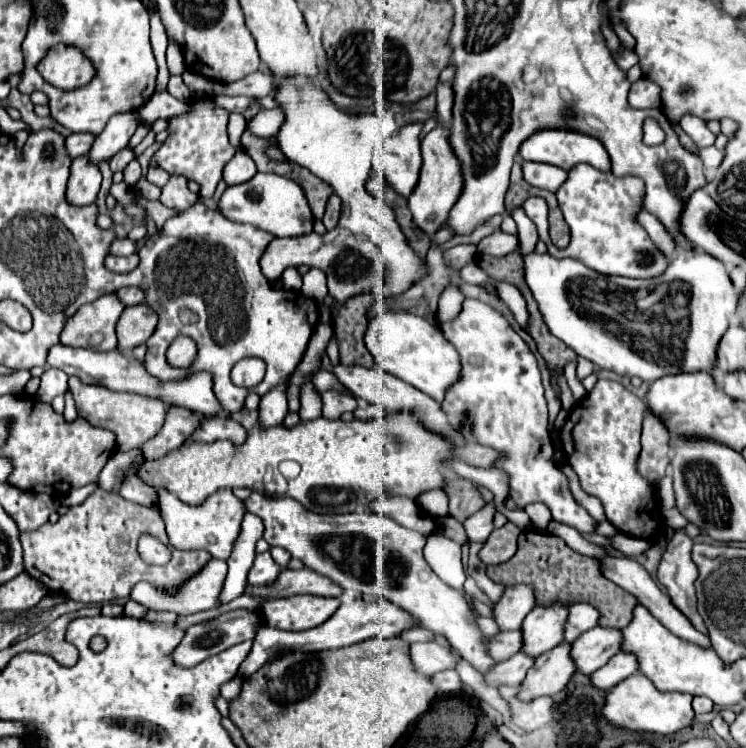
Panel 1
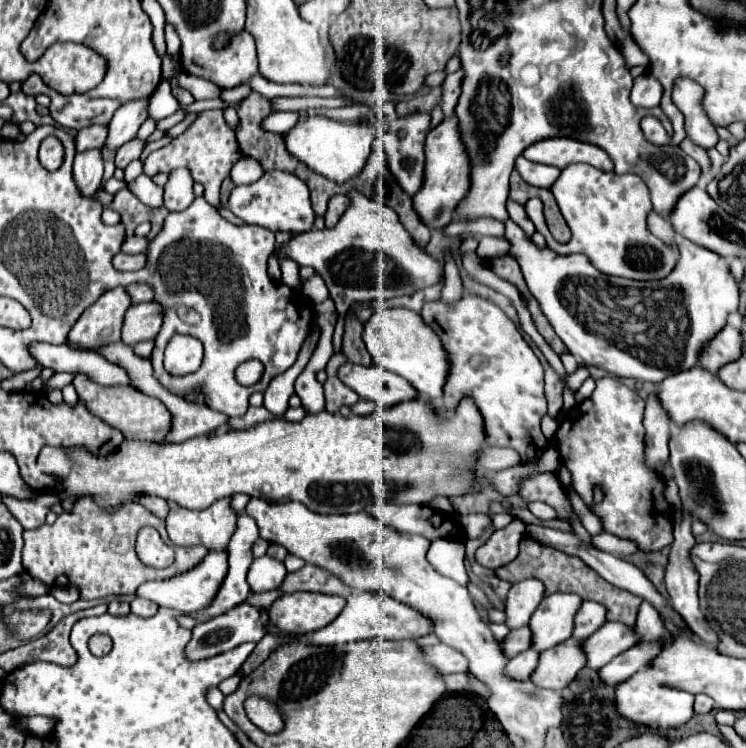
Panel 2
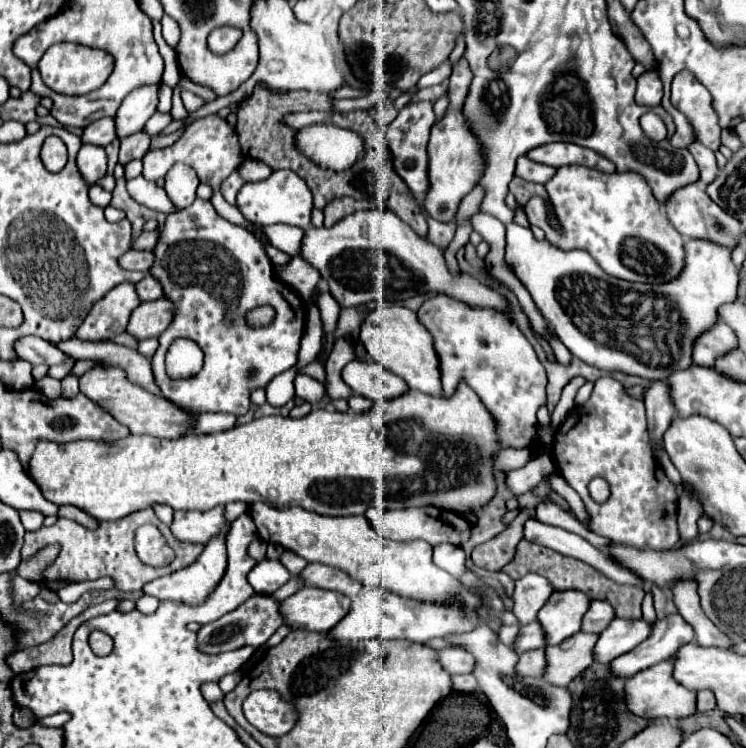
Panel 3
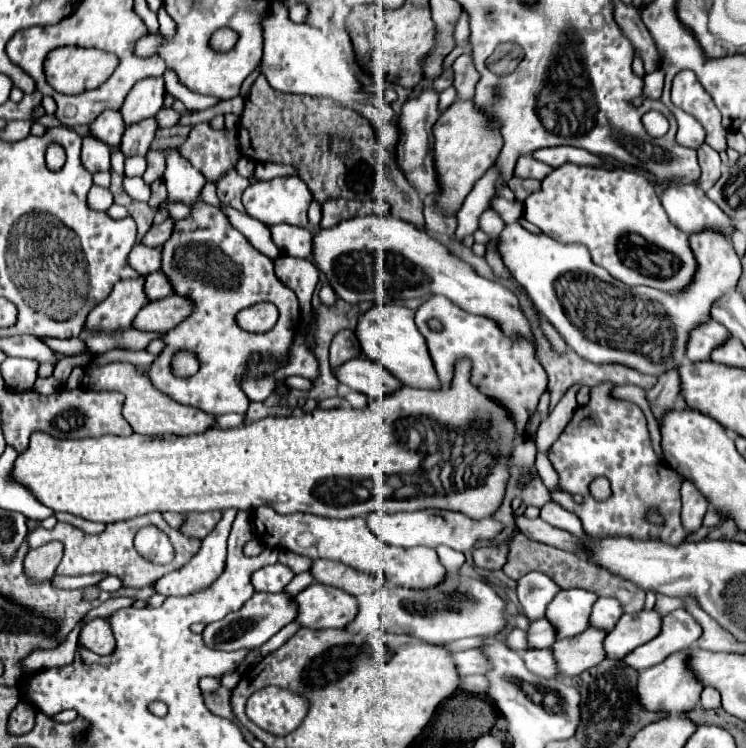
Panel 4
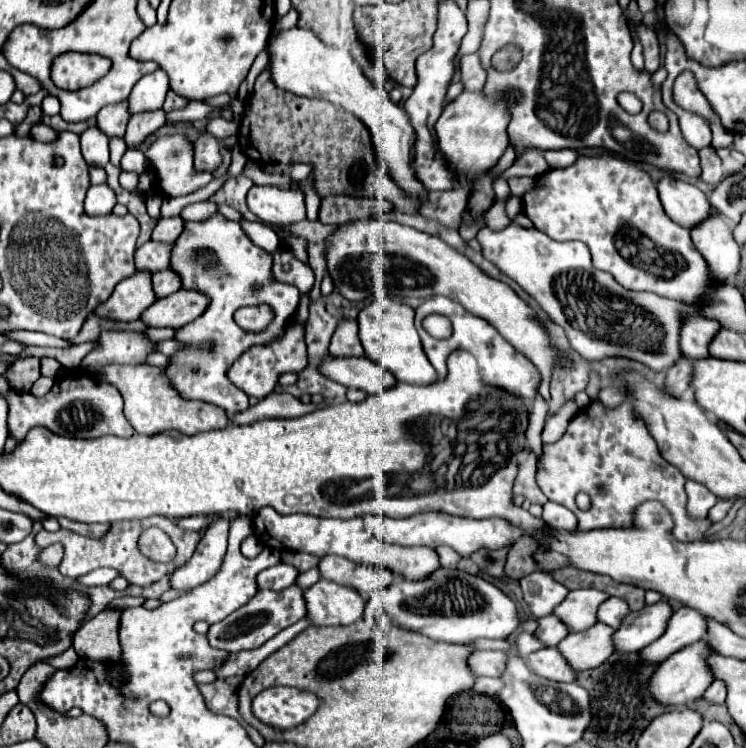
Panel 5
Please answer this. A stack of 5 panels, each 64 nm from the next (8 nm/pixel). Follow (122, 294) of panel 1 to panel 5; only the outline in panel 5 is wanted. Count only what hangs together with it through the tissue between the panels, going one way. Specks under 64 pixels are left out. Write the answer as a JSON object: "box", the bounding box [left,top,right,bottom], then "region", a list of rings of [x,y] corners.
{"box":[152,270,180,298],"region":[[[172,270],[154,272],[154,274],[152,274],[152,288],[154,288],[154,294],[156,294],[158,298],[170,296],[170,294],[174,294],[174,292],[180,290],[180,278],[178,278],[178,274],[174,274]]]}

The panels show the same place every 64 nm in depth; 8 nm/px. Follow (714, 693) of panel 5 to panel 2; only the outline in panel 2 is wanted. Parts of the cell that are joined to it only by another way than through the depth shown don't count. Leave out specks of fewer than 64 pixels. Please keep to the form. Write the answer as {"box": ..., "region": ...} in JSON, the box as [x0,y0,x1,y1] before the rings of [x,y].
{"box":[694,694,714,714],"region":[[[698,694],[696,696],[696,702],[694,702],[694,712],[696,714],[708,714],[714,710],[714,700],[704,696],[704,694]]]}

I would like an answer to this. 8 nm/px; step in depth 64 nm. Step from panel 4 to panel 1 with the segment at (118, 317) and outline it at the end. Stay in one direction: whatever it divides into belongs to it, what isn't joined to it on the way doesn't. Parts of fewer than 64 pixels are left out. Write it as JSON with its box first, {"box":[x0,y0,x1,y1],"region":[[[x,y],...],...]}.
{"box":[60,294,124,350],"region":[[[106,294],[86,306],[82,306],[62,328],[60,344],[72,348],[90,350],[114,350],[116,348],[116,322],[124,306],[114,294]]]}

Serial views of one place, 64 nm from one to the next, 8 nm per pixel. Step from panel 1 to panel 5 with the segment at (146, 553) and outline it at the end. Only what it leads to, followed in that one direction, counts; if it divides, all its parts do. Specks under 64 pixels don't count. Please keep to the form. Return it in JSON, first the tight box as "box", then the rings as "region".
{"box":[138,526,176,562],"region":[[[154,526],[142,532],[142,536],[138,538],[138,548],[146,558],[154,562],[170,562],[176,554],[176,548],[172,540],[168,538],[168,534]]]}

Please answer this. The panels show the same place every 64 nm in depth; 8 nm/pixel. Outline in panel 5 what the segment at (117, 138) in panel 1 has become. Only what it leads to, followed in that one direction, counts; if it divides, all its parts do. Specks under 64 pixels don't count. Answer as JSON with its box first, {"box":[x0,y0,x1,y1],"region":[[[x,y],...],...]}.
{"box":[128,70,168,116],"region":[[[156,70],[152,74],[142,76],[130,96],[128,96],[128,112],[130,116],[138,114],[138,112],[152,112],[162,108],[166,92],[168,92],[168,76],[164,70]]]}

